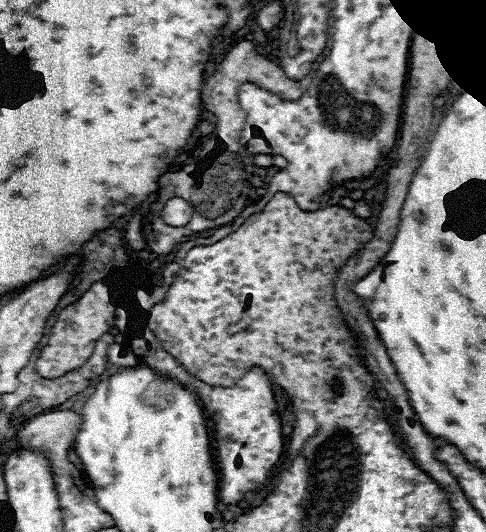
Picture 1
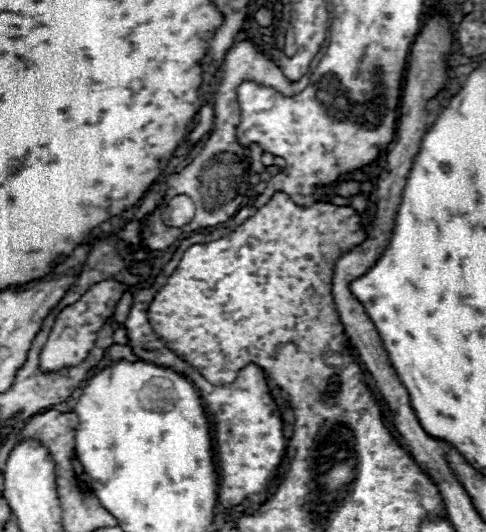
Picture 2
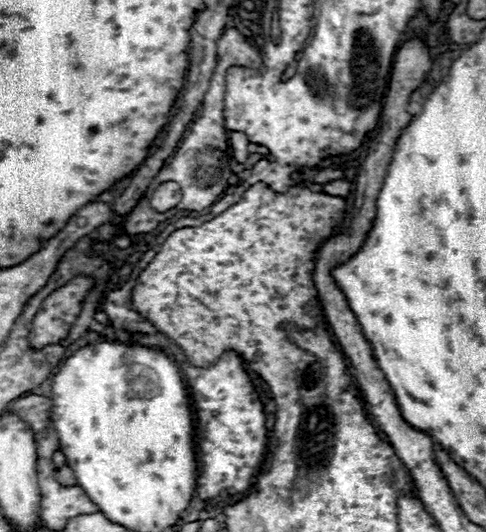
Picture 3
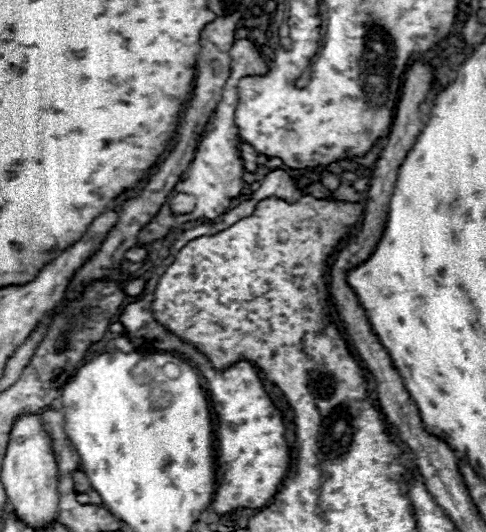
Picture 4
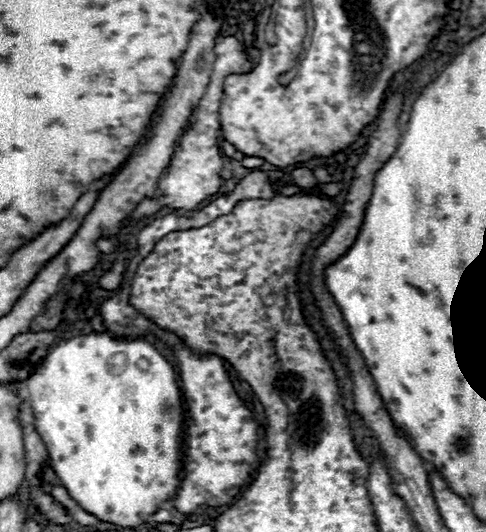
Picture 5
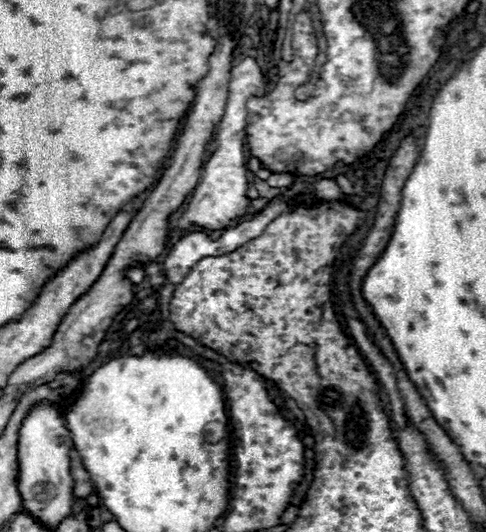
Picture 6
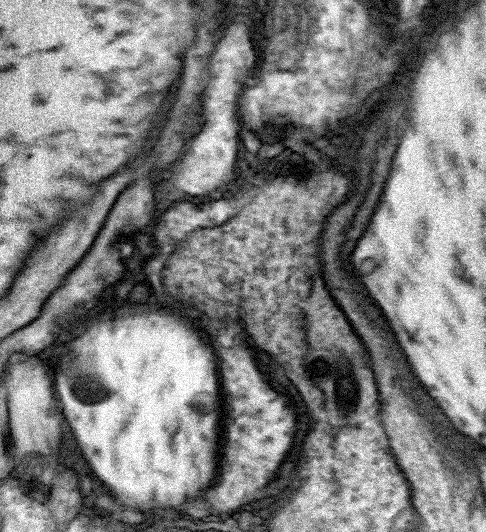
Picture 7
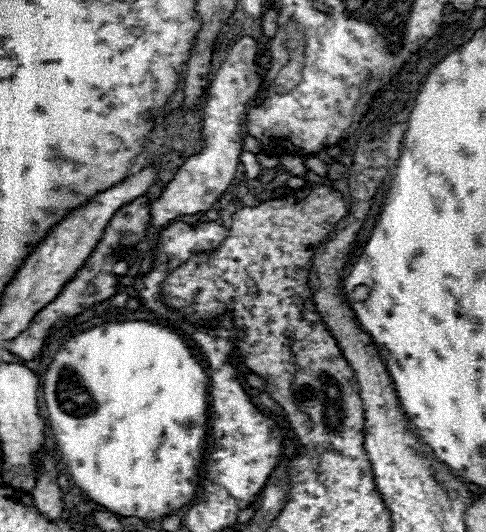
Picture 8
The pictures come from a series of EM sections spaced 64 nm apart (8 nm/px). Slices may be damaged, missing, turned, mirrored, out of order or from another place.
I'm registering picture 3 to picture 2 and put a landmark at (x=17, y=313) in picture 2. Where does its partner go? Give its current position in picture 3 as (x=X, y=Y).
(x=0, y=297)

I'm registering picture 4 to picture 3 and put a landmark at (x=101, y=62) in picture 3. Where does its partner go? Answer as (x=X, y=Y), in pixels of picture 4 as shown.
(x=113, y=76)

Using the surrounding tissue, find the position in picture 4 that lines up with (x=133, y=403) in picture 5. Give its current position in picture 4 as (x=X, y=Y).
(x=163, y=410)

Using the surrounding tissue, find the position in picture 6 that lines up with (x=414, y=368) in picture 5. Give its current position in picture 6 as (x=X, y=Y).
(x=456, y=374)

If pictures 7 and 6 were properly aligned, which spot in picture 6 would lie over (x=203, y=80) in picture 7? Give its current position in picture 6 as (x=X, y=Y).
(x=213, y=109)

